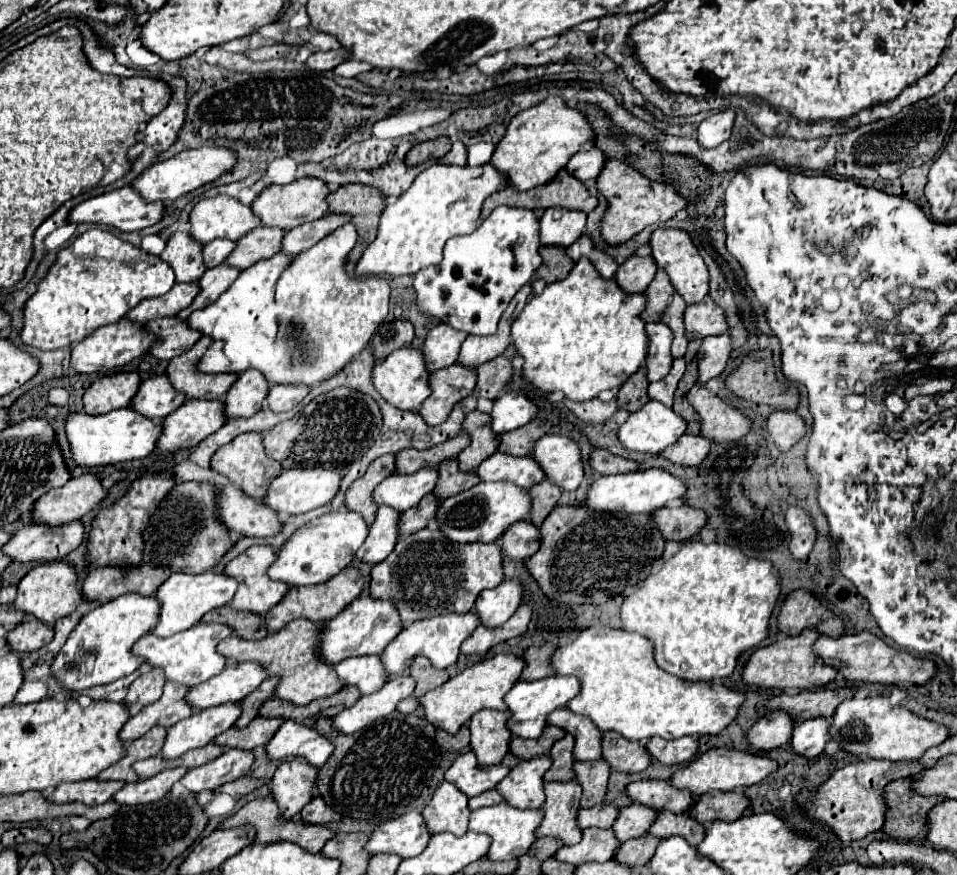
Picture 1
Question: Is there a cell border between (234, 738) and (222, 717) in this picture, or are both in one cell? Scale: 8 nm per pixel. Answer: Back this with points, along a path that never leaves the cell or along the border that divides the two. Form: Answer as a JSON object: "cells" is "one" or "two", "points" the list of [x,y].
{"cells":"two","points":[[213,742],[220,734],[222,734],[222,732],[229,730],[230,728],[232,728],[232,726],[235,725]]}

